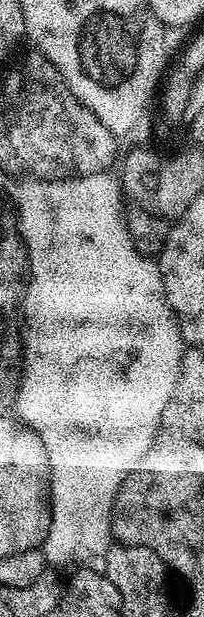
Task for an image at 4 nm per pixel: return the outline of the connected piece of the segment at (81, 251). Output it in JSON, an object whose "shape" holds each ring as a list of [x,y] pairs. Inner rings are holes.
{"shape":[[[103,172],[101,174],[84,174],[76,178],[60,178],[57,180],[30,180],[27,186],[18,194],[18,206],[16,205],[16,216],[19,223],[19,233],[22,235],[22,243],[26,246],[26,260],[28,263],[28,281],[24,286],[24,301],[20,307],[21,317],[24,319],[24,361],[22,364],[22,373],[18,383],[18,401],[16,403],[16,414],[21,421],[27,426],[33,428],[36,433],[44,440],[44,446],[48,452],[48,464],[50,465],[50,485],[48,487],[48,505],[50,508],[50,526],[46,530],[46,539],[43,540],[40,547],[43,556],[46,557],[47,563],[51,567],[70,566],[73,562],[82,562],[78,564],[86,564],[89,558],[101,559],[106,551],[112,545],[112,535],[110,532],[110,509],[114,504],[114,497],[118,494],[119,487],[122,486],[123,479],[130,474],[140,459],[144,456],[144,452],[148,452],[148,448],[155,443],[158,435],[158,425],[162,419],[164,408],[168,404],[168,400],[172,396],[172,392],[176,388],[176,380],[178,373],[182,367],[182,356],[184,353],[184,339],[182,337],[182,329],[178,327],[178,319],[174,316],[174,309],[168,304],[166,293],[164,292],[164,284],[162,283],[162,274],[158,271],[158,263],[154,260],[147,260],[139,250],[132,244],[130,233],[126,227],[126,219],[124,217],[124,209],[122,210],[122,202],[124,203],[124,195],[122,187],[117,177],[113,178],[113,173]]]}

